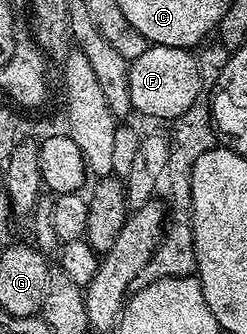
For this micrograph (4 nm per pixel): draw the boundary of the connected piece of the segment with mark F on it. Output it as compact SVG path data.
M161 44L149 46L137 60L129 63L128 81L133 109L137 113L140 111L144 116L153 116L156 120L167 122L173 122L190 109L202 91L197 57L187 48Z

